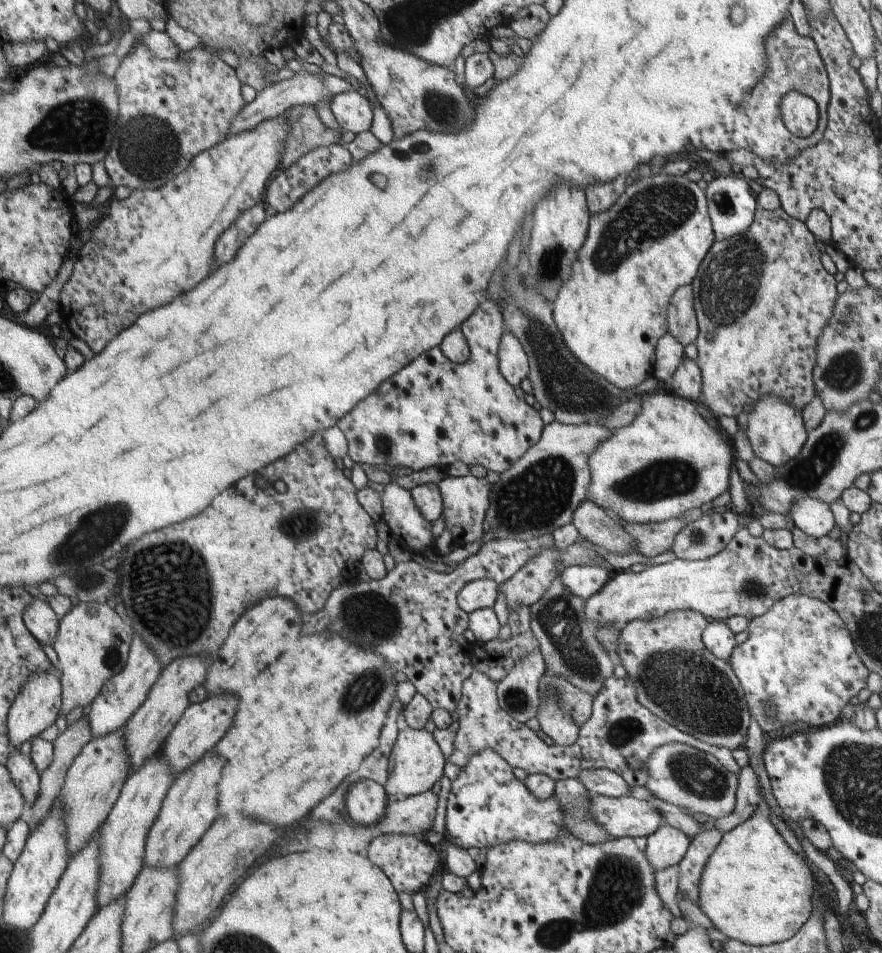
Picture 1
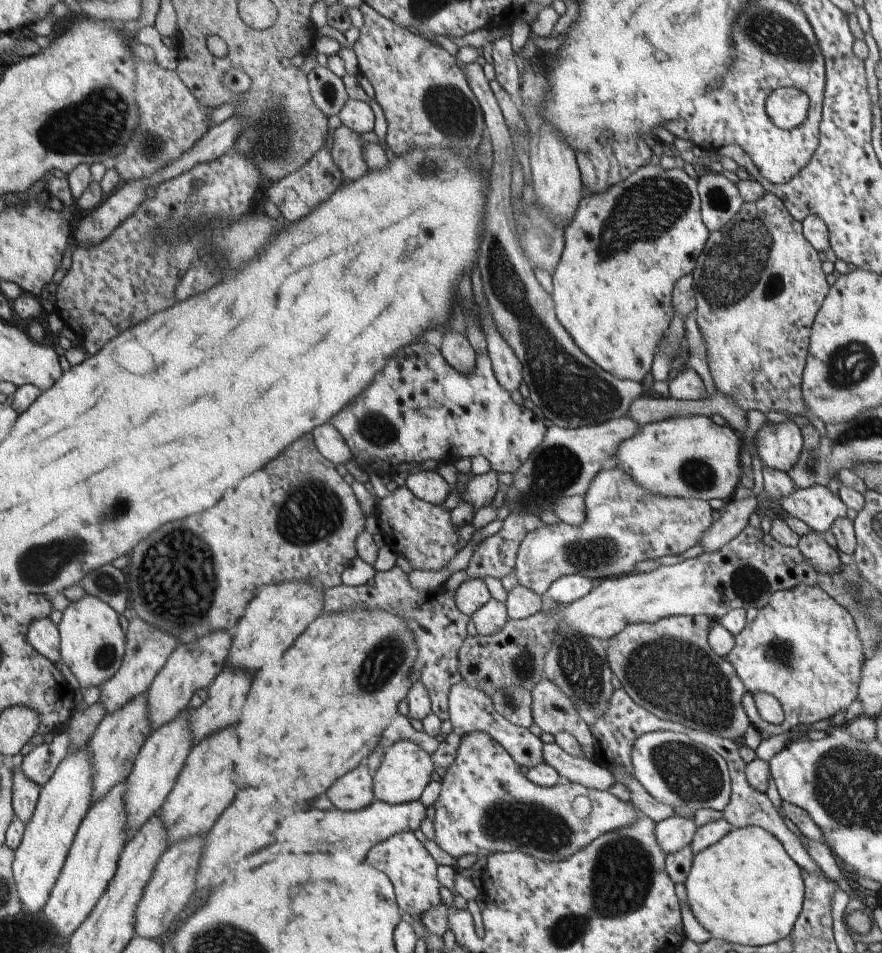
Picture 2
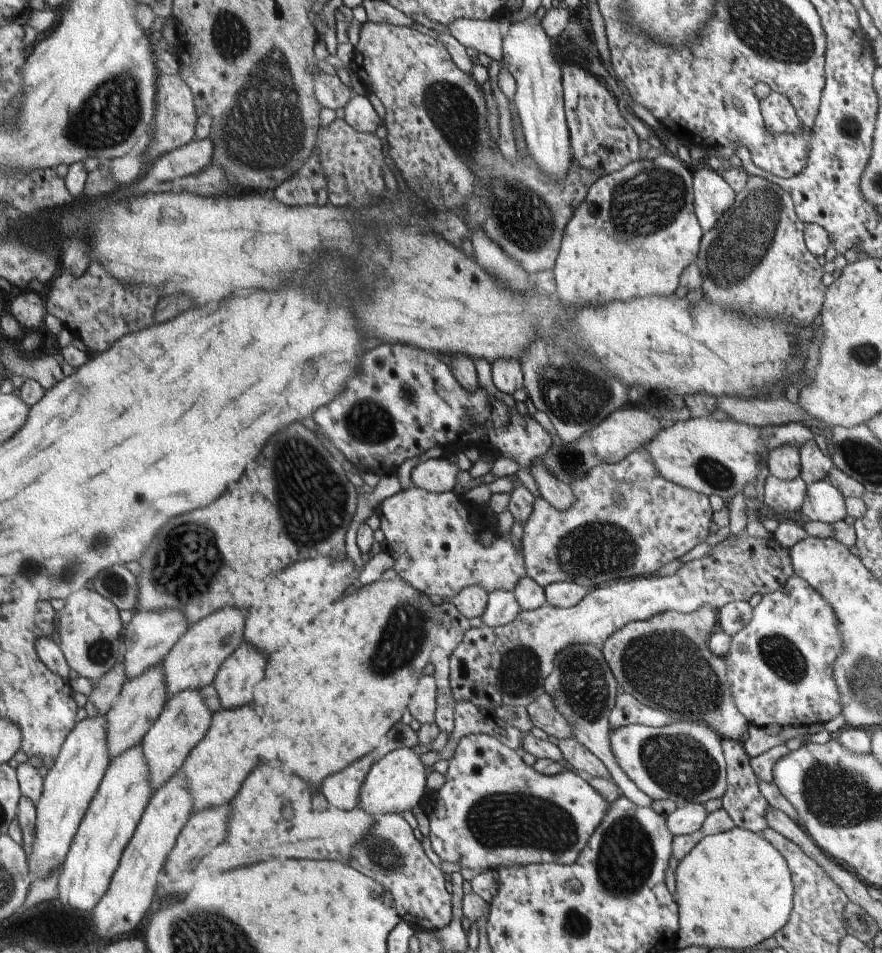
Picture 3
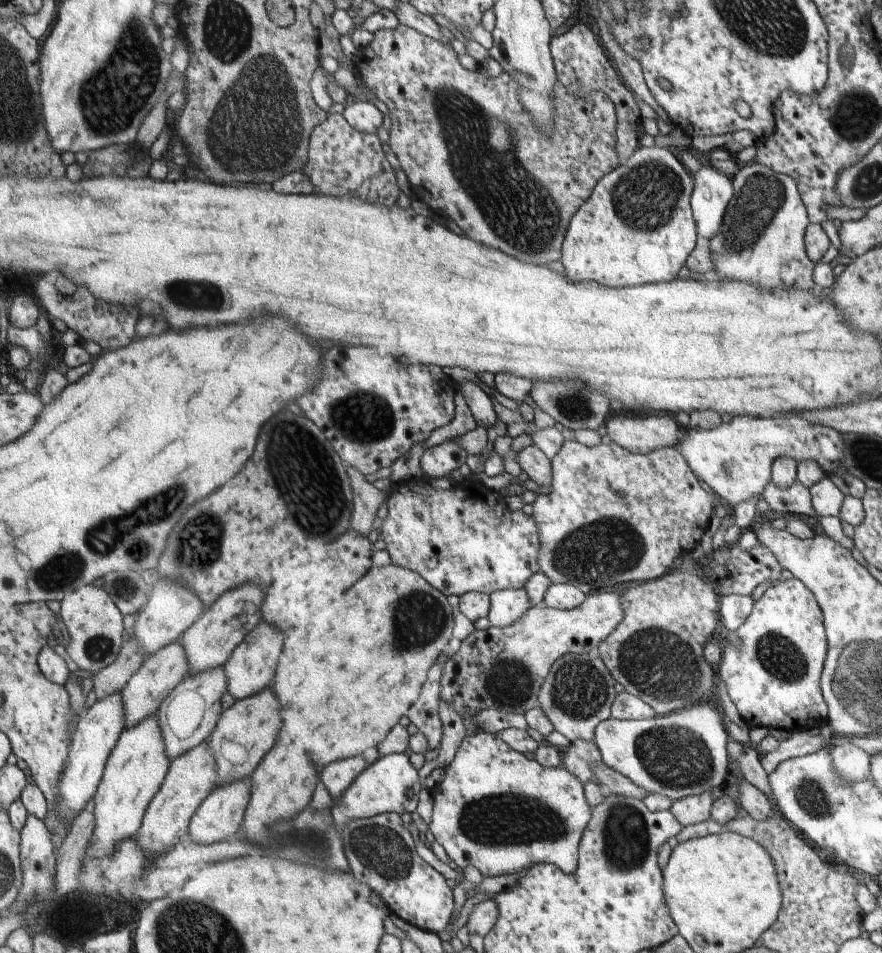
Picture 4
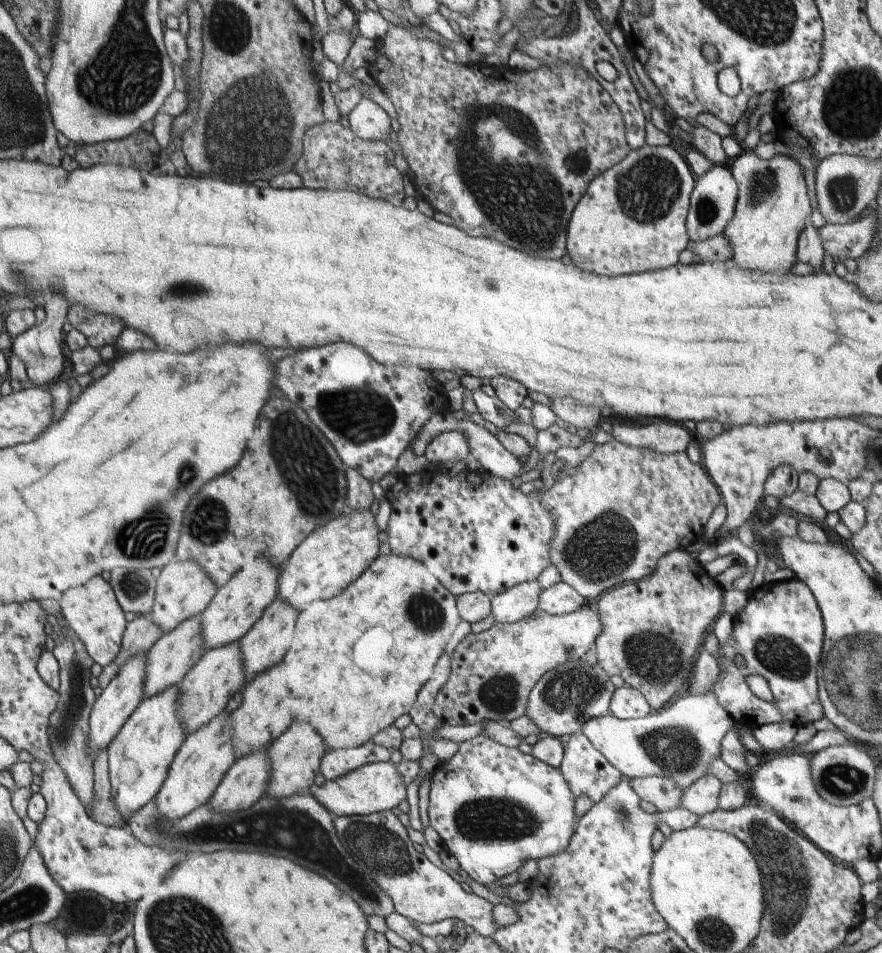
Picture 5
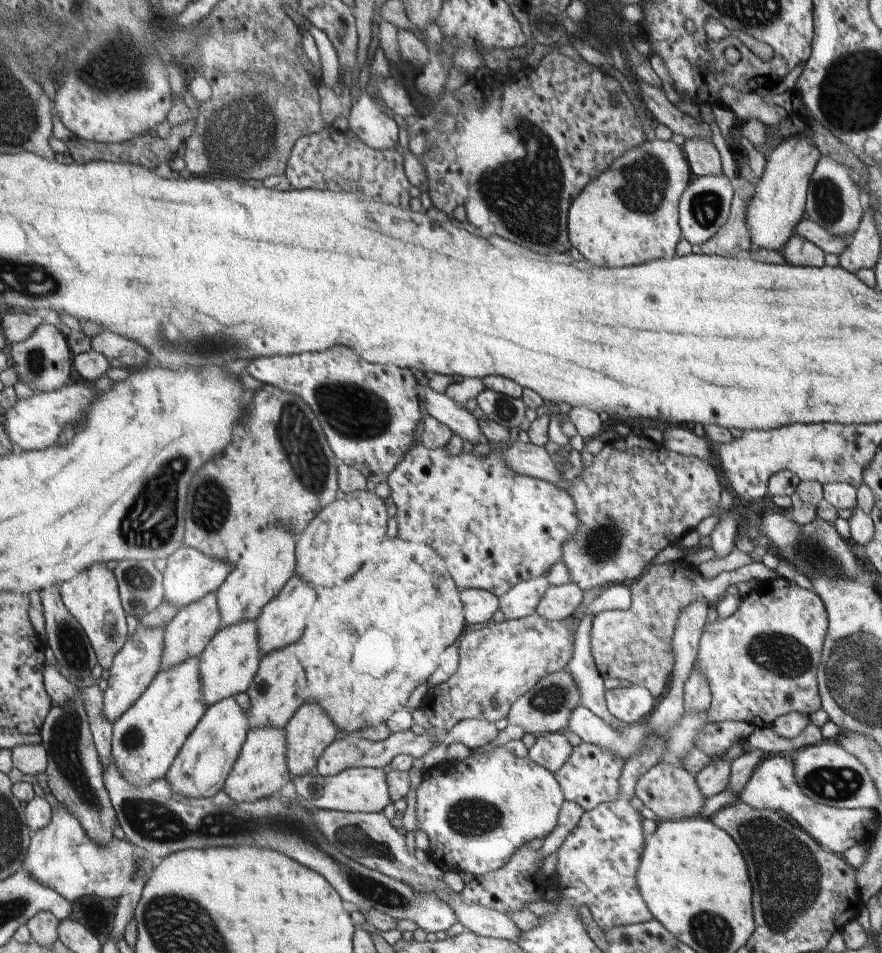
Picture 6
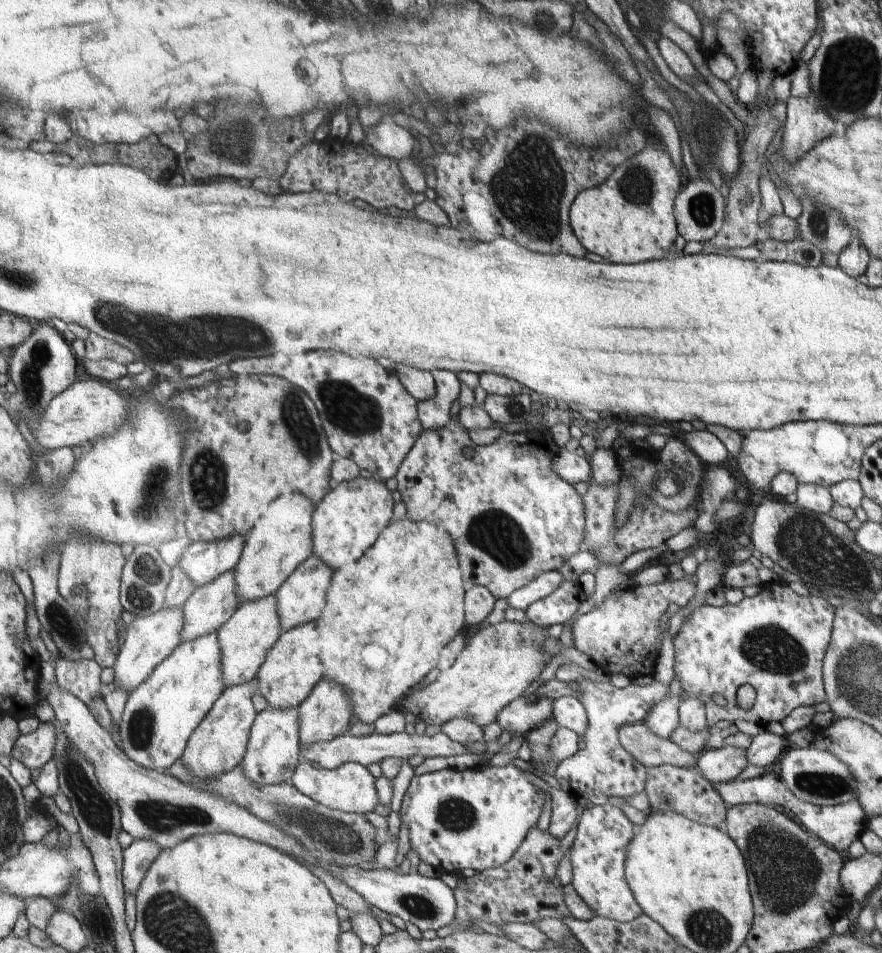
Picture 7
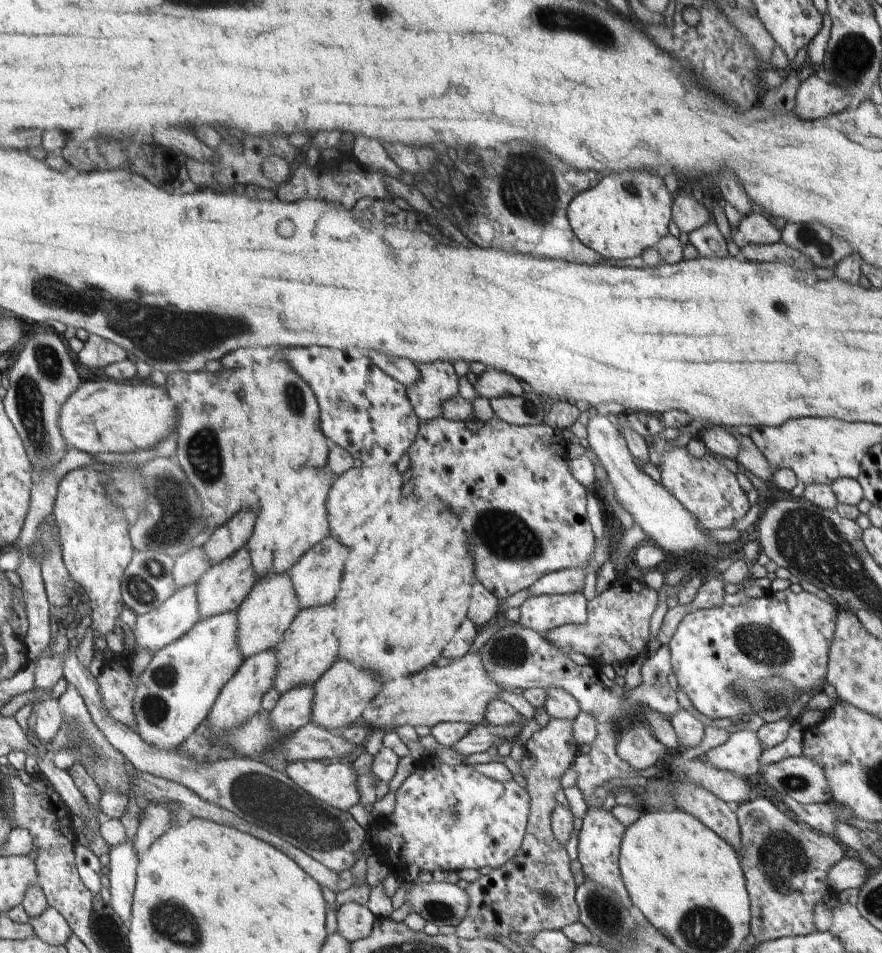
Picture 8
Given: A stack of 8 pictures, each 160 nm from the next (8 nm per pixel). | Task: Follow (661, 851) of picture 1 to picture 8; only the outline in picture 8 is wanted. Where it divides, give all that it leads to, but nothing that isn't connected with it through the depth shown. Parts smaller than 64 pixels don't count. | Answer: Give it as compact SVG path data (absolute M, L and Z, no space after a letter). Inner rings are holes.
M735 727L725 744L708 750L703 758L718 770L745 778L760 772L763 751L757 732Z

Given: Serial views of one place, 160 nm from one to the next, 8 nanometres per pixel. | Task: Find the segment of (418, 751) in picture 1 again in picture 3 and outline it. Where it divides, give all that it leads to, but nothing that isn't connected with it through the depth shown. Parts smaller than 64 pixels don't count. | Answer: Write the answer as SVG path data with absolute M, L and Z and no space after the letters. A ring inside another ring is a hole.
M408 748L396 749L380 757L380 760L370 767L357 806L375 818L386 813L402 814L406 810L412 810L414 806L419 806L418 802L422 800L424 792L426 792L426 776L420 758Z

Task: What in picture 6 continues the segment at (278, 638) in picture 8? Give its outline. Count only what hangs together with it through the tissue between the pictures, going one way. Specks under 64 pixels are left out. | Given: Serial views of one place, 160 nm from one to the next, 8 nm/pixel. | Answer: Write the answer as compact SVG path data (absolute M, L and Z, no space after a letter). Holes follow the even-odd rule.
M245 620L233 626L220 628L212 642L202 651L201 683L204 689L205 705L209 708L222 699L228 699L240 692L247 692L257 674L262 658L260 633L256 620Z

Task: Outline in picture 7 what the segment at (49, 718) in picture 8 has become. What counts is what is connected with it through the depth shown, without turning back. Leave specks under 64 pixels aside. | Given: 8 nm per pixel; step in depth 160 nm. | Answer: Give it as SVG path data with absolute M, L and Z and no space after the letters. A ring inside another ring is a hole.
M41 723L37 730L20 735L12 741L14 746L10 758L21 760L30 770L44 768L55 753L57 730L54 723Z

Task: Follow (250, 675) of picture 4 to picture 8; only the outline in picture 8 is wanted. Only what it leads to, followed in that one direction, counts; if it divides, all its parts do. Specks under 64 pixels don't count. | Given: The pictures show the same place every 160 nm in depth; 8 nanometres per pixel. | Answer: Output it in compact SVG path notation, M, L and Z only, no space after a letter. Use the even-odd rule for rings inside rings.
M328 535L320 543L315 544L310 551L305 552L301 561L288 573L292 577L293 588L297 592L300 610L328 606L337 599L337 592L341 589L342 576L350 551L351 549L346 548L346 545L341 541L334 540L333 536Z

